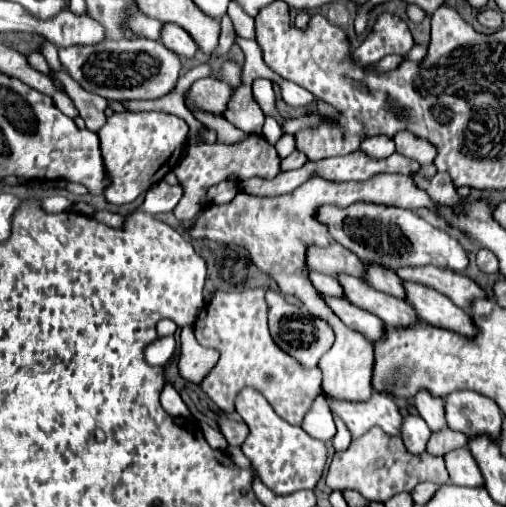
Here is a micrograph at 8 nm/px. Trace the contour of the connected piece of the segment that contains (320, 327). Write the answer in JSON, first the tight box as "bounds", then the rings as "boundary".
{"bounds":[265,289,335,367],"boundary":[[[269,289],[267,295],[265,295],[265,299],[267,299],[267,305],[269,305],[269,331],[273,335],[273,341],[285,353],[289,353],[291,357],[295,357],[303,367],[317,367],[317,361],[321,359],[321,355],[333,345],[335,337],[333,337],[331,327],[325,321],[321,321],[321,319],[305,313],[303,309],[299,309],[295,305],[289,305],[283,299],[283,295],[277,293],[277,291]]]}

